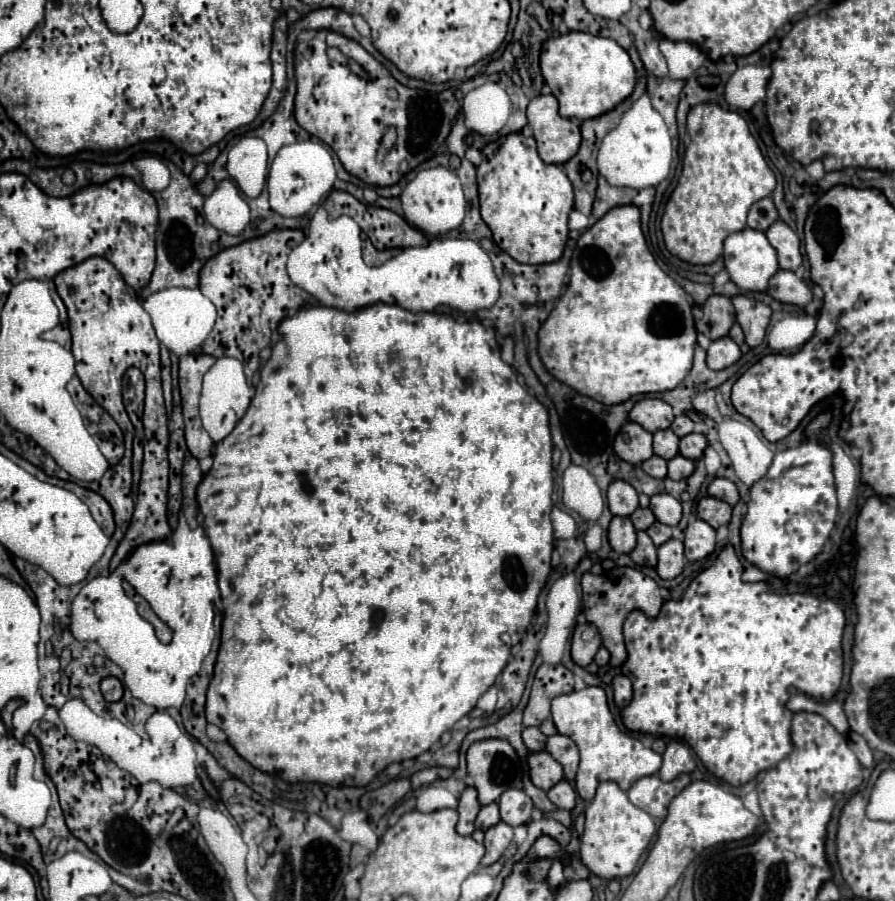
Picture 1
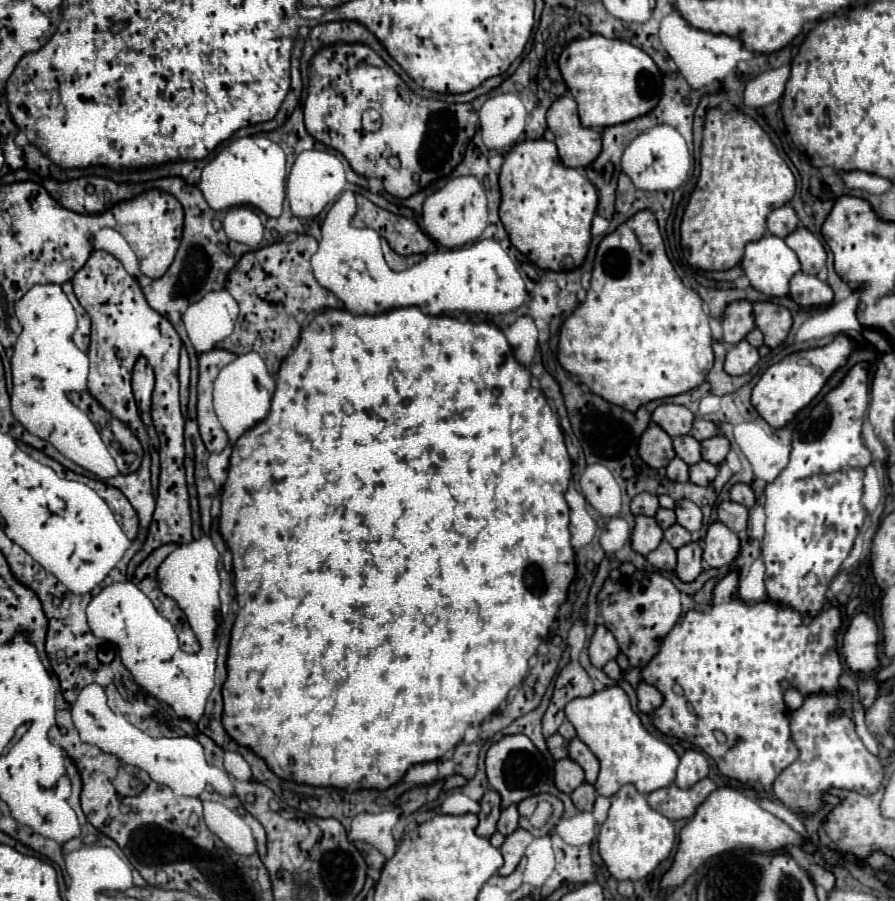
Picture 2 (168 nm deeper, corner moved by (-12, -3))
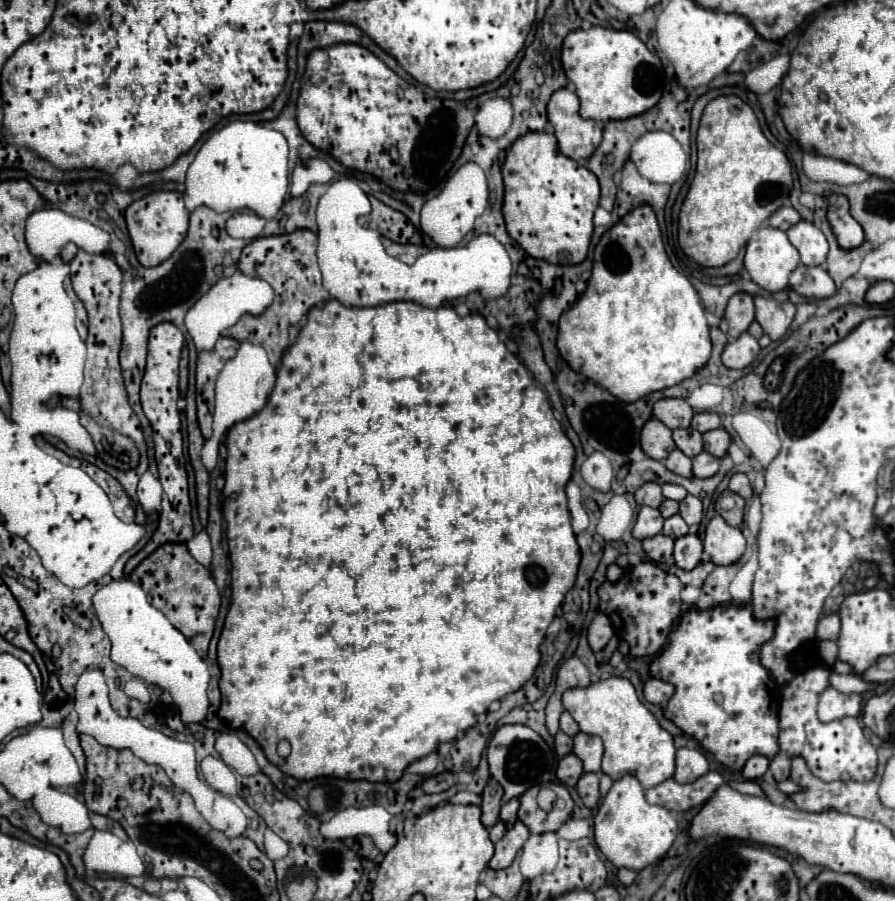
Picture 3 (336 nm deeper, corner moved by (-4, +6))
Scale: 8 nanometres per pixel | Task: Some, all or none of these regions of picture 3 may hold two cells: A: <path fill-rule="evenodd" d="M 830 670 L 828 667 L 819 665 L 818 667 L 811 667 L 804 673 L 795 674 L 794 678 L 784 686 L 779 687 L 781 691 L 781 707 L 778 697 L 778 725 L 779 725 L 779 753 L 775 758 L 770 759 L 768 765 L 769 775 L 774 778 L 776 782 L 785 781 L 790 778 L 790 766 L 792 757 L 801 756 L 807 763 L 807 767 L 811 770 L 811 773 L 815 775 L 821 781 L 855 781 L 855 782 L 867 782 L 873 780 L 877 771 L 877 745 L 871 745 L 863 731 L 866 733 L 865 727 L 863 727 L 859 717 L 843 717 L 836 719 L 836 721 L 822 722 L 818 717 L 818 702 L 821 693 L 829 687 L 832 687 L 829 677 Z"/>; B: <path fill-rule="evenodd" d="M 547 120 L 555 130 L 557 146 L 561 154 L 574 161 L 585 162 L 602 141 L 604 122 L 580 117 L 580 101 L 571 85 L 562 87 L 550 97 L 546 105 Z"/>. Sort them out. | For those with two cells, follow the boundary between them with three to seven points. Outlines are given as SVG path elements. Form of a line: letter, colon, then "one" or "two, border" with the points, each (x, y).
A: one
B: one

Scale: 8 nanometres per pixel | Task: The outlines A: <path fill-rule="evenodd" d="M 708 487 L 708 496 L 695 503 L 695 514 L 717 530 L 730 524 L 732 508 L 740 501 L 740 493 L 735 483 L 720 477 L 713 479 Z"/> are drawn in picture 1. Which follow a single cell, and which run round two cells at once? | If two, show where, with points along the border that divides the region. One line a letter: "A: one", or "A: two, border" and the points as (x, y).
A: two, border (708, 496), (720, 498), (732, 507)

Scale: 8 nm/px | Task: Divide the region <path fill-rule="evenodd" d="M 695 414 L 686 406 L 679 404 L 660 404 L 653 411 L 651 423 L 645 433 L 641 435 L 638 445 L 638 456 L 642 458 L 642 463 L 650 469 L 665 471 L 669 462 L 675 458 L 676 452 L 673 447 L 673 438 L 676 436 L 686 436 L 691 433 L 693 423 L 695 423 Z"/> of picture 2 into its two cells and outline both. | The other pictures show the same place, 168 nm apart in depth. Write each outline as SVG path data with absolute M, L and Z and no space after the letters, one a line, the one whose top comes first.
M661 403L653 411L651 422L660 426L673 439L690 434L695 419L695 414L686 406Z
M651 422L645 433L641 435L638 445L638 456L642 458L642 463L650 469L663 472L675 455L671 436Z

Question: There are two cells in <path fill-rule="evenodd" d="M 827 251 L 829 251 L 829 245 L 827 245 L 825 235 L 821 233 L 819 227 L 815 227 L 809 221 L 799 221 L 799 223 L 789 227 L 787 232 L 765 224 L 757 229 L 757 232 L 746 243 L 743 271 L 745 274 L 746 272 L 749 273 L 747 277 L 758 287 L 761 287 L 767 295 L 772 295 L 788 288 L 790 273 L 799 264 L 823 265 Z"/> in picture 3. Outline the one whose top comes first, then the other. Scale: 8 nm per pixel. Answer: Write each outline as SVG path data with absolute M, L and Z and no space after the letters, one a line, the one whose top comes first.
M799 221L786 232L791 245L797 249L802 265L823 265L829 245L819 227L809 221Z
M767 224L762 225L749 238L749 242L745 246L745 257L743 257L744 273L758 287L761 287L767 295L772 295L775 292L788 288L788 279L790 273L795 270L800 264L800 257L797 249L791 245L787 238L786 232L781 231Z

